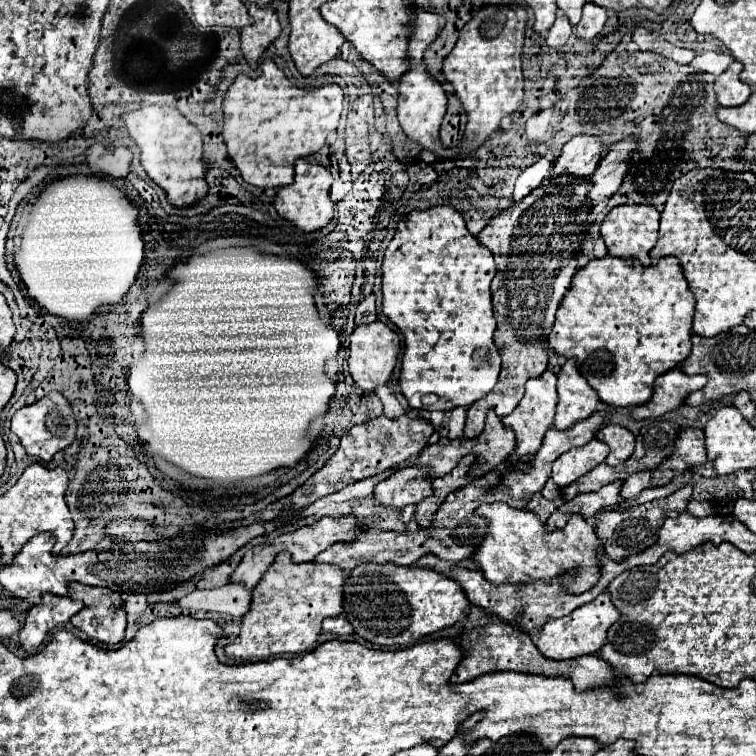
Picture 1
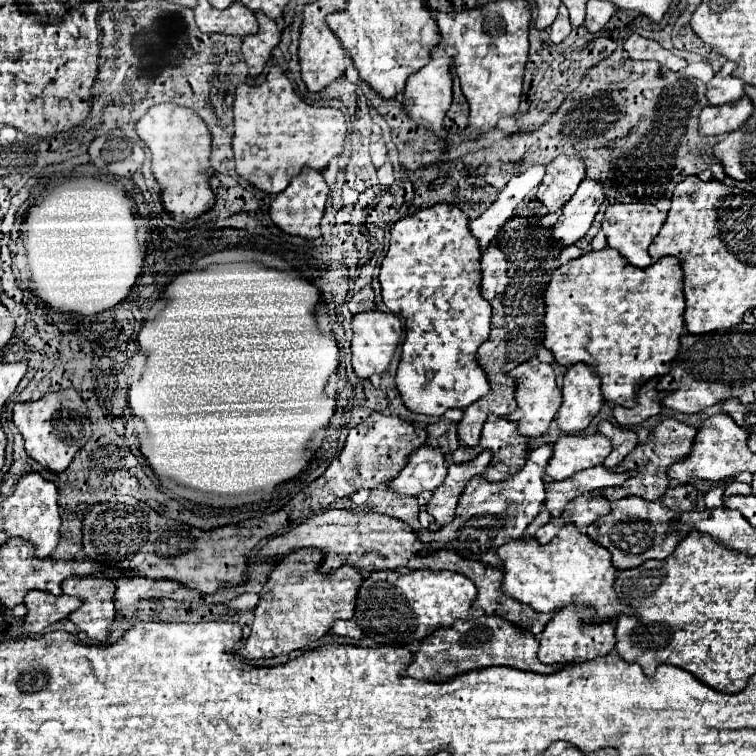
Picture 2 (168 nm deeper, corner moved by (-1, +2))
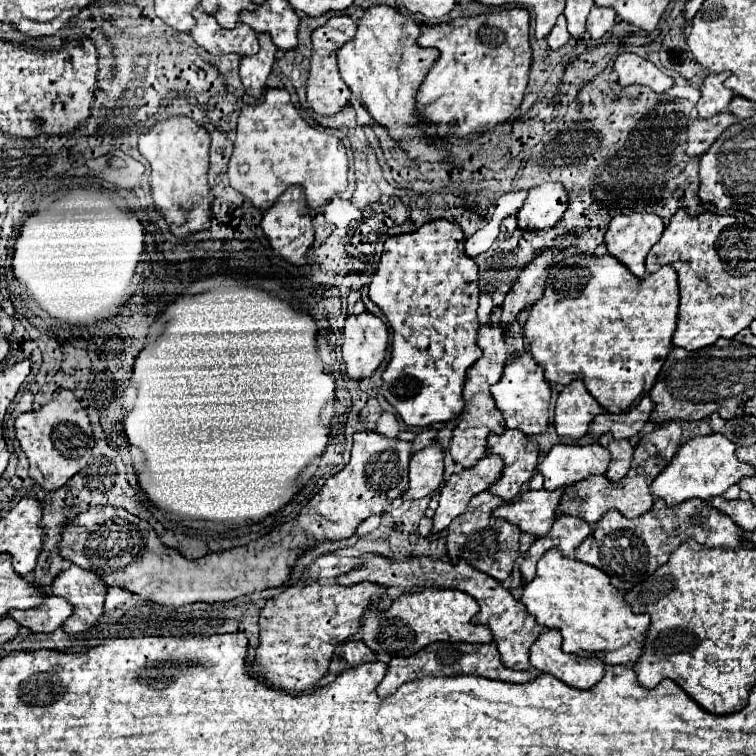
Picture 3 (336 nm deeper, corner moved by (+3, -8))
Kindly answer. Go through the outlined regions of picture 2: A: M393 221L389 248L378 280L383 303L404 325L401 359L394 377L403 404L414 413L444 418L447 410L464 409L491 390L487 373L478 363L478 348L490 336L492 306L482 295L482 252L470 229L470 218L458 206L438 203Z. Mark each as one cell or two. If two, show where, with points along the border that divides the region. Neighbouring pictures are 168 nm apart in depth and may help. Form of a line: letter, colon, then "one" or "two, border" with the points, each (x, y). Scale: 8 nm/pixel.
A: one

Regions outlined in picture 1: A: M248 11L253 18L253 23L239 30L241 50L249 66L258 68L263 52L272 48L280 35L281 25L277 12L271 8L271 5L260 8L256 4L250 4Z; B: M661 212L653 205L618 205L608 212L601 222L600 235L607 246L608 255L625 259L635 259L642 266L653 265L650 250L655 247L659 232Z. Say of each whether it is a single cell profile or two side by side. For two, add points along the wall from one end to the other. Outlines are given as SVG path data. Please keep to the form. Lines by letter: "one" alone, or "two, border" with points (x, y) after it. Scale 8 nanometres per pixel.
A: one
B: one

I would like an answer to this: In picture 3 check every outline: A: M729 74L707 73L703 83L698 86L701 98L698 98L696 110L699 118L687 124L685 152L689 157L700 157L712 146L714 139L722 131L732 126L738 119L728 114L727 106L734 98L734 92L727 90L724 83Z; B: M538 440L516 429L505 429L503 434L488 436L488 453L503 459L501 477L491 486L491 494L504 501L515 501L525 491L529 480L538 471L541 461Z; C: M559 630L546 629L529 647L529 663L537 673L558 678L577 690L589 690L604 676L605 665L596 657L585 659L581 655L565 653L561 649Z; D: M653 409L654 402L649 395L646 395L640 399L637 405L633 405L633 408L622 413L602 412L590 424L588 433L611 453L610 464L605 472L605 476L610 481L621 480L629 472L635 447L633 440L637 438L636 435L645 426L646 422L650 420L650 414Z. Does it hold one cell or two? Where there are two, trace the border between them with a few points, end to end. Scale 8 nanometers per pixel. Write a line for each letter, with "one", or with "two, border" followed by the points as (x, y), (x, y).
A: two, border (726, 111), (715, 113), (711, 117), (699, 118)
B: one
C: one
D: two, border (597, 440), (607, 432), (616, 439), (629, 438), (632, 440)

